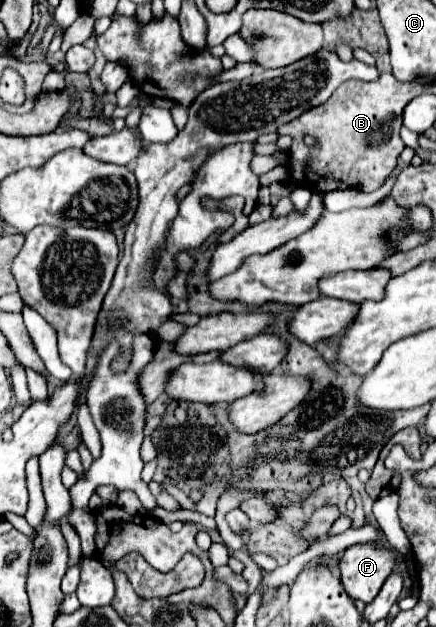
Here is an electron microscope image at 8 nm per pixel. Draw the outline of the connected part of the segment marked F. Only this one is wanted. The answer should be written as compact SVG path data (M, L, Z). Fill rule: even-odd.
M358 543L348 547L338 565L346 593L370 603L394 571L396 555L398 551L388 545L376 547L372 543Z

